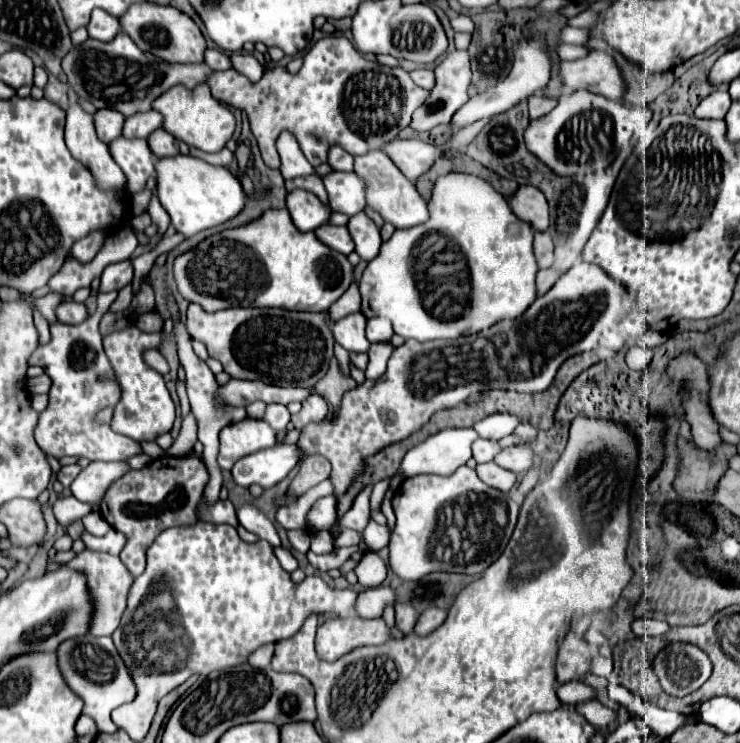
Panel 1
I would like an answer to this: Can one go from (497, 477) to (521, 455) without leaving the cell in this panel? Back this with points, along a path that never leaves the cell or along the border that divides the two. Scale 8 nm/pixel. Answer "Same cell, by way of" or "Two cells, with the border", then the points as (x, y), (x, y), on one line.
Two cells, with the border (494, 461), (494, 463), (497, 464), (497, 466), (505, 468), (505, 470), (510, 470), (519, 477)

